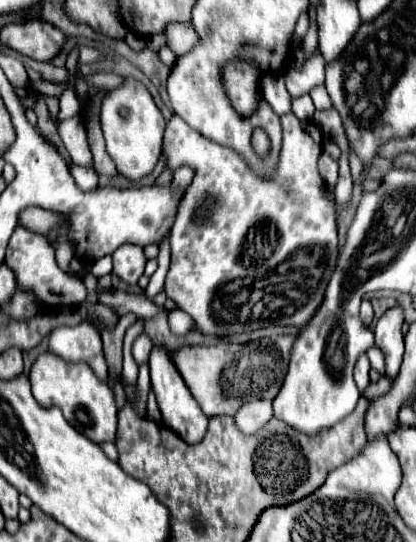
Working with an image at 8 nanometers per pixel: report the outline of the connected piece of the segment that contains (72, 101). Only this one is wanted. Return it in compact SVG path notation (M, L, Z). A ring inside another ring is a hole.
M68 85L61 97L59 98L60 111L56 125L63 119L76 116L81 111L81 104L76 95L74 86Z

